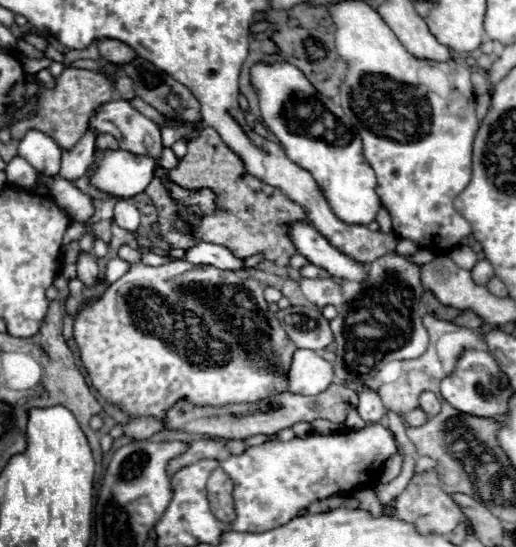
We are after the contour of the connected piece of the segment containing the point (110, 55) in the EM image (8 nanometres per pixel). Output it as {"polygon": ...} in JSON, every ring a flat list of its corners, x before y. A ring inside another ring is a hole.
{"polygon":[[106,38,106,40,98,42,98,48,100,48,100,56,106,62,112,62,112,64,118,64,118,66,124,64,124,62,132,62,132,58,136,58,134,50,120,40]]}

